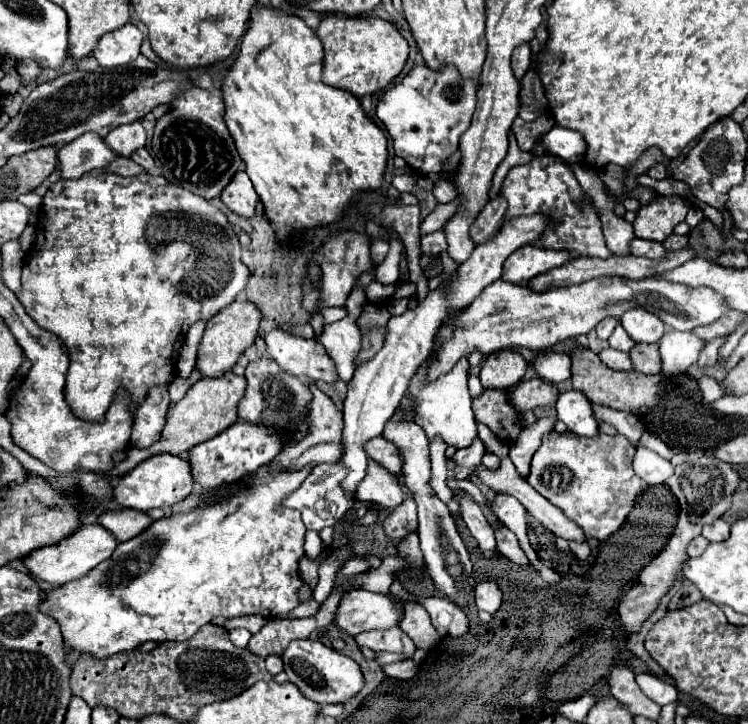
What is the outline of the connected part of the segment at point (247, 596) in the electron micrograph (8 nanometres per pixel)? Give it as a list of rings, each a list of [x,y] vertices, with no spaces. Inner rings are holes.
[[[262,466],[248,476],[250,488],[228,492],[228,486],[220,486],[218,490],[222,492],[218,492],[218,498],[204,502],[188,514],[154,522],[136,538],[122,542],[114,554],[90,570],[86,578],[50,590],[42,598],[40,610],[60,624],[64,650],[108,658],[118,652],[136,650],[148,640],[188,640],[214,616],[236,618],[258,614],[264,618],[290,618],[292,610],[300,604],[298,588],[304,586],[298,574],[298,560],[304,556],[302,544],[306,528],[300,514],[282,508],[280,502],[302,484],[310,470],[312,468],[302,468],[300,472],[274,474]]]

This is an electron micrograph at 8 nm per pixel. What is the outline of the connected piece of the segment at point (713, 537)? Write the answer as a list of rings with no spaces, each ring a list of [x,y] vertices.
[[[716,520],[712,526],[704,526],[702,530],[702,536],[708,542],[722,542],[728,538],[728,534],[730,534],[730,526],[724,520]]]

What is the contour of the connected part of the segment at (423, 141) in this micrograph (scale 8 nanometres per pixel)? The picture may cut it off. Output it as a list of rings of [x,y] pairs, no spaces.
[[[428,66],[412,68],[398,86],[390,88],[380,98],[378,108],[376,108],[380,122],[386,126],[388,134],[394,142],[396,156],[404,158],[406,164],[418,174],[438,172],[438,168],[442,168],[442,162],[446,162],[446,158],[450,158],[450,154],[454,154],[454,150],[458,150],[458,140],[464,134],[464,130],[468,130],[468,126],[470,126],[470,120],[472,120],[472,114],[476,108],[476,92],[478,92],[478,86],[472,80],[462,80],[454,66],[446,66],[440,72],[434,72]]]

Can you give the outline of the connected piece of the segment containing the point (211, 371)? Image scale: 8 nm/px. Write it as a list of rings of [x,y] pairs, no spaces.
[[[244,300],[232,302],[230,306],[220,310],[214,318],[210,318],[206,324],[206,330],[202,334],[198,354],[196,354],[194,368],[200,372],[200,376],[202,378],[220,378],[224,372],[232,370],[232,366],[238,362],[238,358],[244,354],[244,350],[254,344],[254,338],[258,334],[258,326],[260,326],[260,318],[262,318],[260,310],[254,308],[252,302],[244,302]]]

